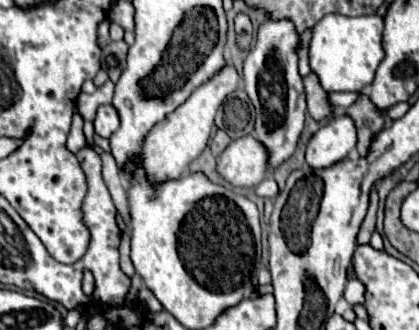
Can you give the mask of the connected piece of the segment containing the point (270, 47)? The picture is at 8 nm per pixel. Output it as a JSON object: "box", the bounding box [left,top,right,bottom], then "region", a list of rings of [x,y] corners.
{"box":[244,16,306,168],"region":[[[266,16],[258,28],[256,46],[244,62],[244,86],[256,108],[256,138],[270,152],[270,168],[276,168],[292,156],[304,126],[306,100],[302,76],[298,74],[298,48],[300,36],[292,20]]]}

